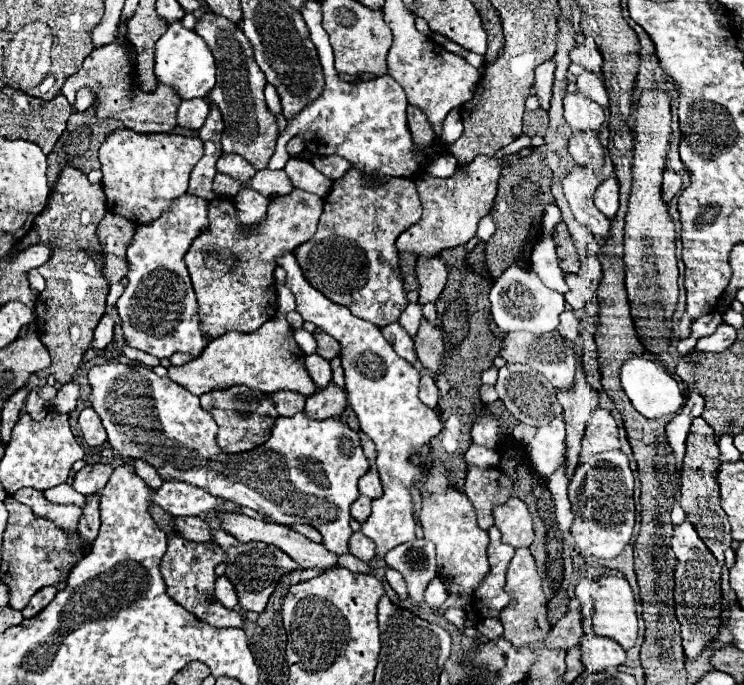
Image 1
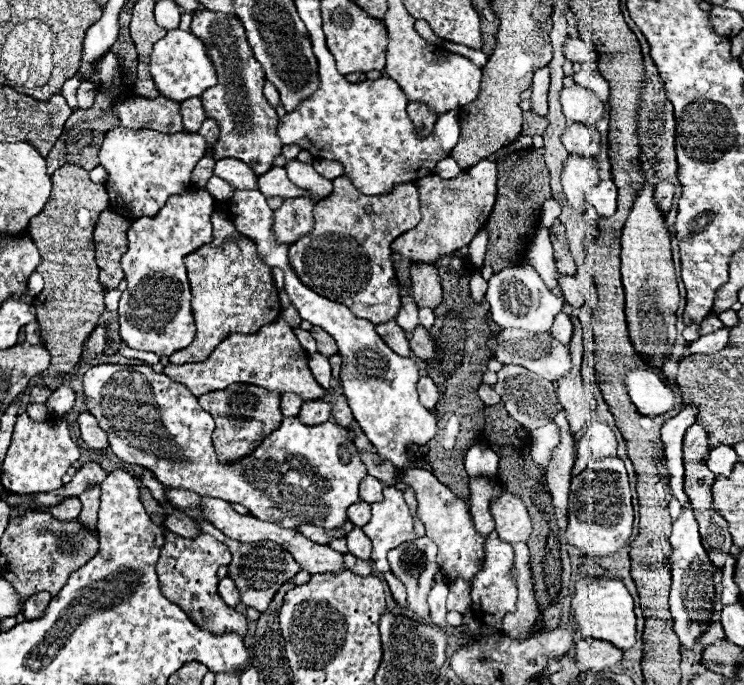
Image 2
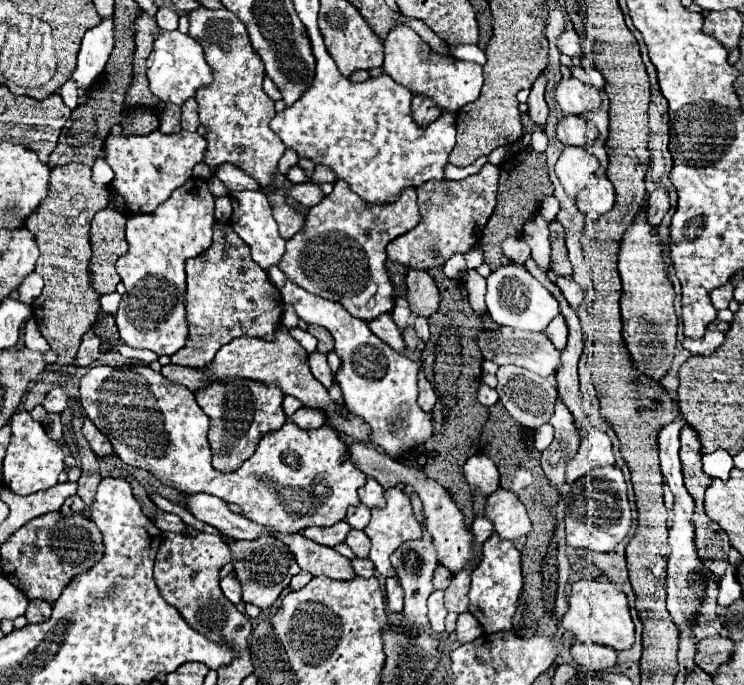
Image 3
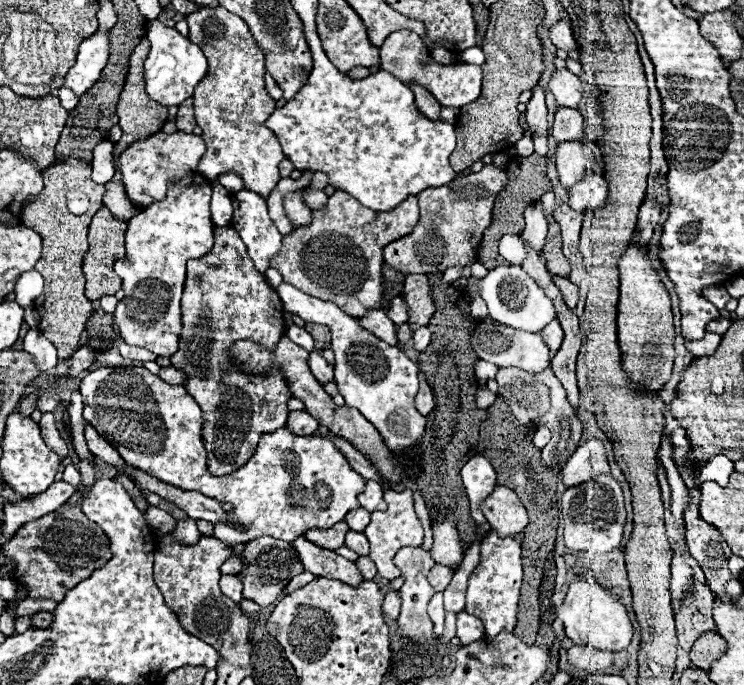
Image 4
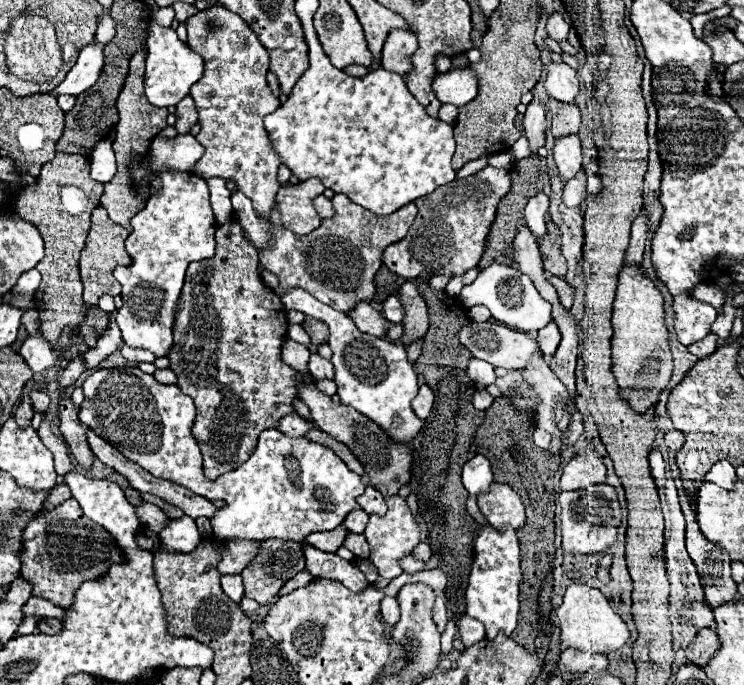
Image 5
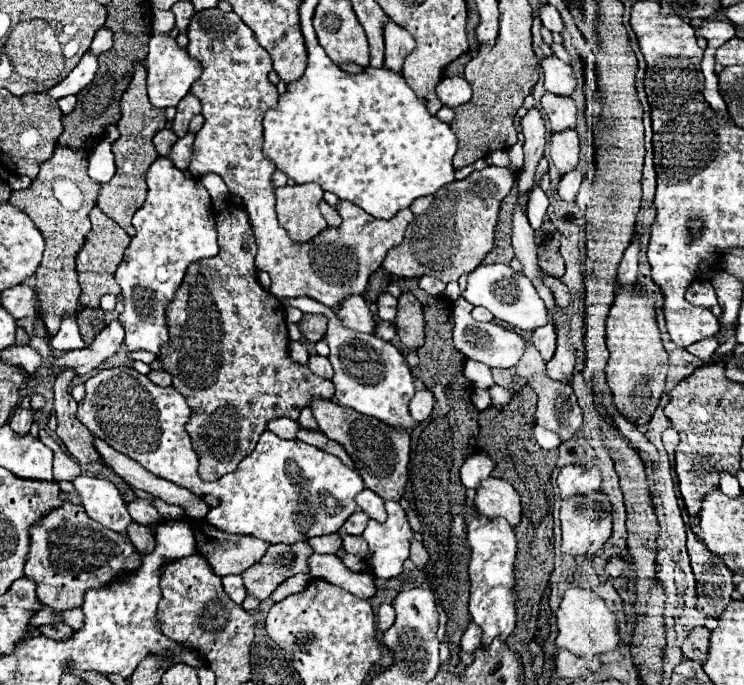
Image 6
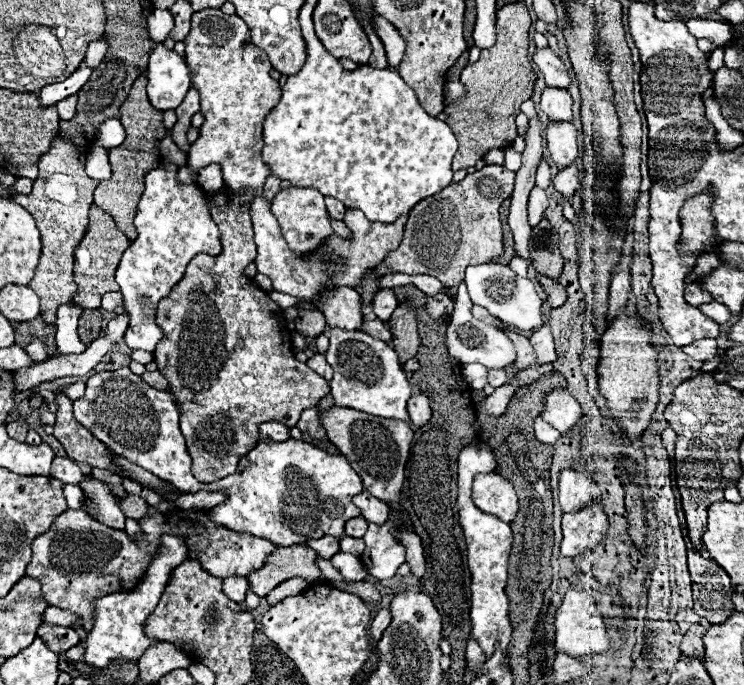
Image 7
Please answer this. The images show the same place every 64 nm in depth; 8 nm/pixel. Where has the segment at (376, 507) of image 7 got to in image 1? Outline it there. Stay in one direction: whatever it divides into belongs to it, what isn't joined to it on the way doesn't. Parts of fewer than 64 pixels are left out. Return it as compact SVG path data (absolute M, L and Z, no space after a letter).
M368 470L360 480L358 480L358 488L360 494L368 496L368 498L380 498L382 496L382 484L380 484L380 476L376 470Z

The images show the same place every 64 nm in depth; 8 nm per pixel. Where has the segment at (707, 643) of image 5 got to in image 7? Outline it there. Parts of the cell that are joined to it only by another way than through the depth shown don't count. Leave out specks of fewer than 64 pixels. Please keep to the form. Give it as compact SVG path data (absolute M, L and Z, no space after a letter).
M700 624L690 628L684 634L682 644L680 644L682 654L686 654L686 656L700 656L700 660L704 660L704 642L702 642L704 634L706 634L706 628L700 626Z

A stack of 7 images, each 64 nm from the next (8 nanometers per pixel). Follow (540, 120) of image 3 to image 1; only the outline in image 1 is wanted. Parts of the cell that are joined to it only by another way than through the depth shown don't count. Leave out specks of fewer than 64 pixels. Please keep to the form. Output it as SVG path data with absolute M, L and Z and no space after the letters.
M546 60L536 68L536 96L540 98L540 108L548 110L550 108L550 100L552 100L552 86L554 86L554 60Z

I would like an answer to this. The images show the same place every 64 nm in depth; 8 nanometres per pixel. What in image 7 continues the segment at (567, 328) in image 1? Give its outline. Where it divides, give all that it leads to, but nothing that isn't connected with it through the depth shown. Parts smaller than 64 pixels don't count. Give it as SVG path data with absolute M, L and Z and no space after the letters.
M542 326L538 330L534 330L534 334L530 336L530 342L536 350L538 362L540 364L550 364L556 360L556 352L554 352L554 338L550 332L550 326Z

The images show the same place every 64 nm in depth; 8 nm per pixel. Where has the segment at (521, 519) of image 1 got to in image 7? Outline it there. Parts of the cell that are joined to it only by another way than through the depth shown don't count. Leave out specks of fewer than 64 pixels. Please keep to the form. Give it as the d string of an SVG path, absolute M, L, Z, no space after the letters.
M496 472L476 476L472 486L472 500L482 512L494 514L504 522L512 522L518 514L518 496L512 484Z

